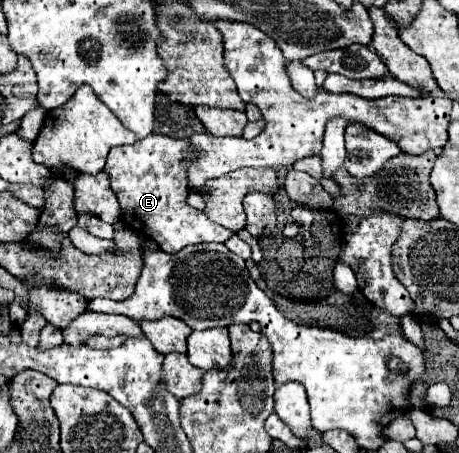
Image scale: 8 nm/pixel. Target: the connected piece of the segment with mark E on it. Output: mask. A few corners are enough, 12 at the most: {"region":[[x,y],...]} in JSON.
{"region":[[188,139],[114,147],[110,187],[126,225],[166,253],[224,243],[188,207]]}

